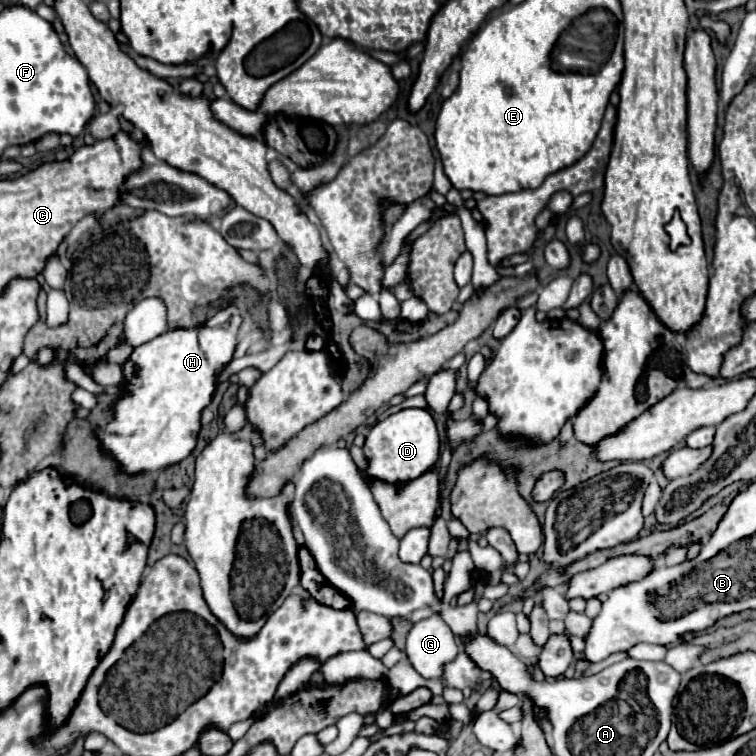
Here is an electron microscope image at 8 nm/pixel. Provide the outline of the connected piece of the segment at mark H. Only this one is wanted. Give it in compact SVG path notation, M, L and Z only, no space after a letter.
M227 306L195 330L169 330L133 350L123 366L129 394L115 404L115 418L97 430L101 448L111 452L127 474L155 472L191 454L201 428L201 410L215 392L215 374L235 352L239 326L237 308Z

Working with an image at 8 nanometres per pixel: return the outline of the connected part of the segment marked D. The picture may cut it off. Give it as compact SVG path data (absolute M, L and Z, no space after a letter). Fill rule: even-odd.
M403 408L377 422L365 440L363 452L369 460L367 476L383 482L405 482L421 476L435 466L439 458L439 434L435 420L425 408Z

